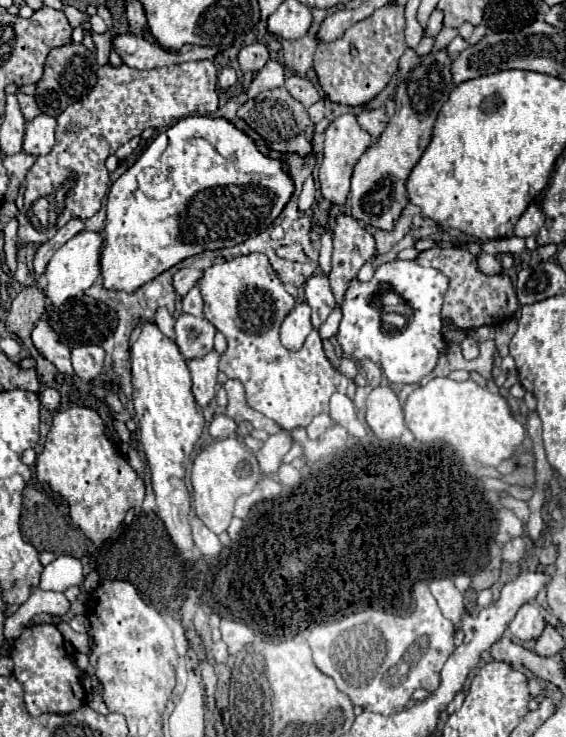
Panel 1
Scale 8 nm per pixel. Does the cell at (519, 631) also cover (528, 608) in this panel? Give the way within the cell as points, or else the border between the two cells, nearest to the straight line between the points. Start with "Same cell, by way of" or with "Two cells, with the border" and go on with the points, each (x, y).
Same cell, by way of (522, 632)

